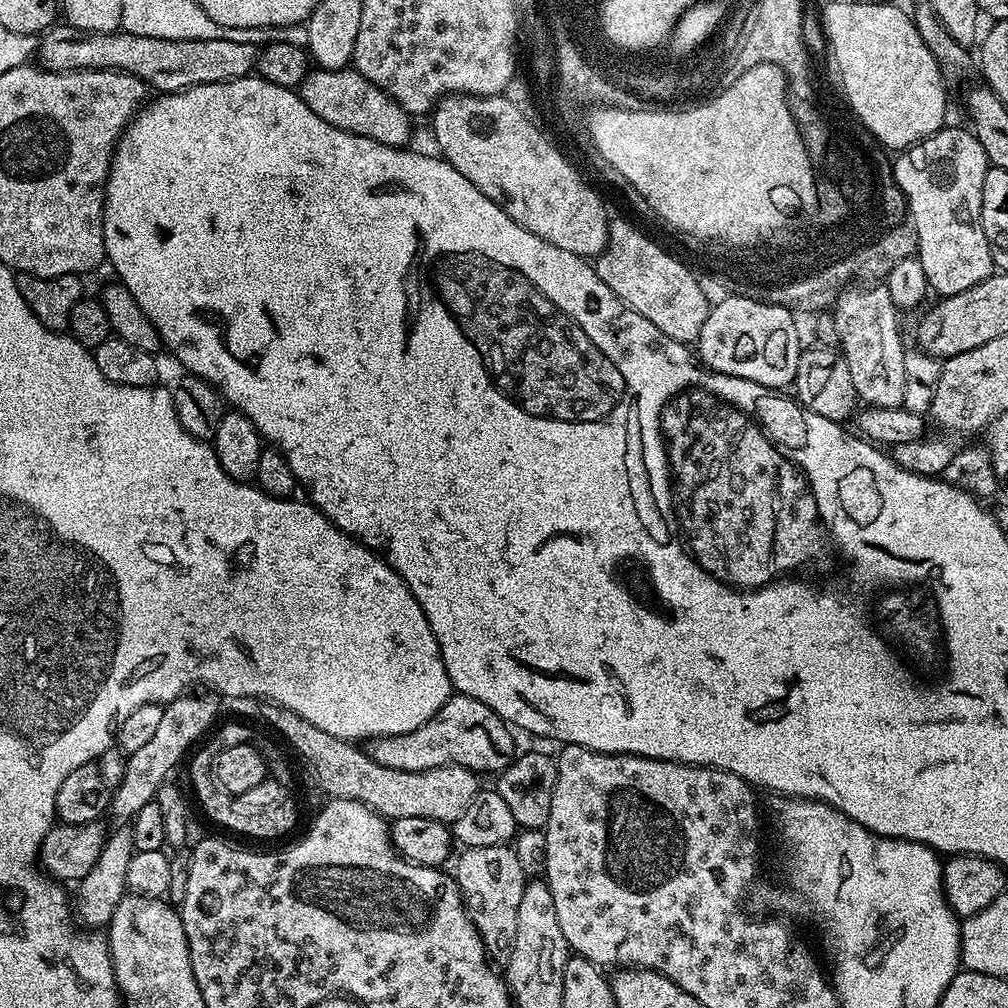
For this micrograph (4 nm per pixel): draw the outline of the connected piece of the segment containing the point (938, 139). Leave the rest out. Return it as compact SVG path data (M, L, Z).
M940 128L934 135L927 136L911 148L901 151L892 168L897 189L906 201L907 215L917 228L920 243L918 257L925 270L929 289L933 293L936 291L940 298L970 290L994 272L992 251L980 225L982 186L990 167L988 155L986 150L982 150L982 142L978 142L976 133L964 128Z

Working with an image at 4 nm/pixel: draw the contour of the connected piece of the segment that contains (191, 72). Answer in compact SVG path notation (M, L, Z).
M53 26L39 37L38 59L49 72L83 72L106 68L128 72L160 94L185 92L199 84L237 80L256 67L255 44L226 42L226 38L205 40L163 40L135 36L123 30L84 32L71 26Z

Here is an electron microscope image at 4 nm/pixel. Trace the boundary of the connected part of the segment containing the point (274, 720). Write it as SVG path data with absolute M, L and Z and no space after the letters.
M269 703L268 720L284 735L284 740L316 771L316 780L338 800L357 800L372 808L389 821L398 818L434 818L452 826L470 806L476 793L481 791L481 777L468 768L442 766L421 772L390 770L390 766L378 766L363 747L347 740L334 738L326 730L318 730L306 718L294 714L280 705Z

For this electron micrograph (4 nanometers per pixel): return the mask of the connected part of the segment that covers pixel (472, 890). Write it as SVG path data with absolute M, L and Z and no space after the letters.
M508 844L464 848L461 853L454 860L454 879L460 887L464 909L468 911L472 924L478 930L485 949L493 957L503 957L511 949L514 934L518 930L518 906L524 893L525 872L514 848Z

